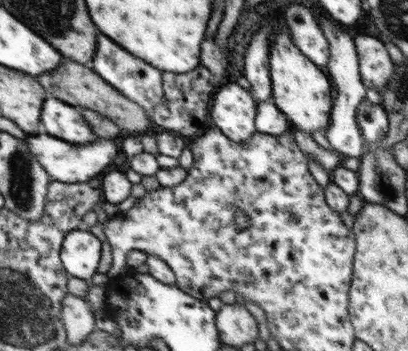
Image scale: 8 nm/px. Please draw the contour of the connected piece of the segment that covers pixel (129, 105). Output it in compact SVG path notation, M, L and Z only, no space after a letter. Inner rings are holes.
M65 58L56 70L41 74L37 80L41 86L45 87L45 90L49 91L51 96L55 96L55 98L61 99L78 109L97 111L99 114L112 119L120 127L120 130L126 130L131 135L133 132L141 132L143 135L143 132L151 130L151 126L153 126L153 122L145 116L145 109L140 104L127 98L116 87L101 78L100 74L95 74L90 65ZM145 120L147 120L147 128L145 128Z

